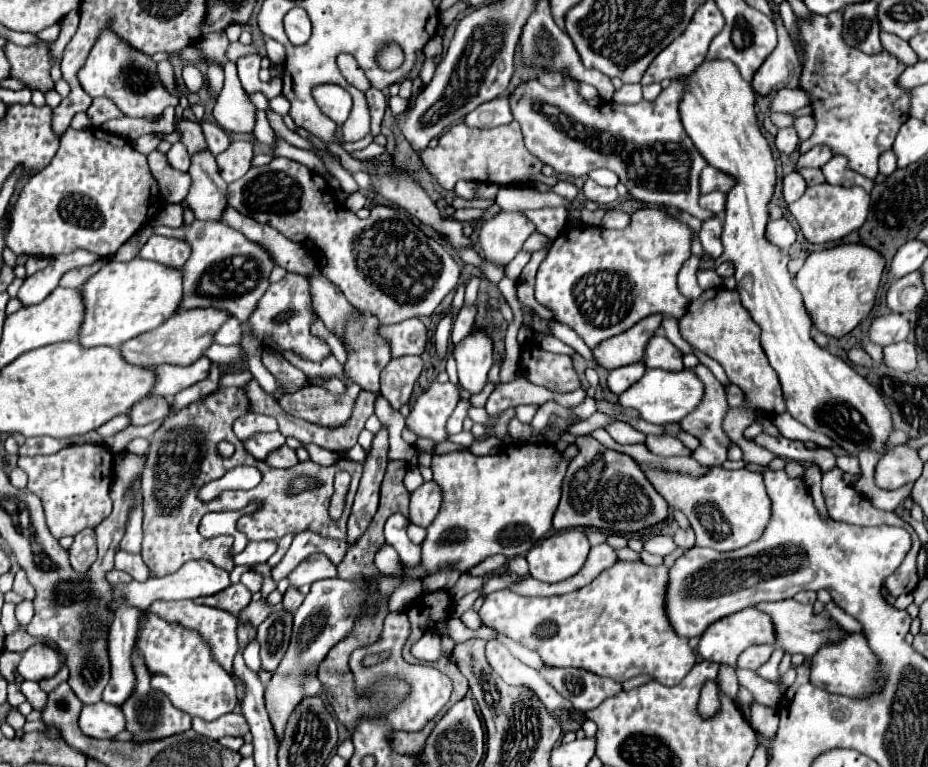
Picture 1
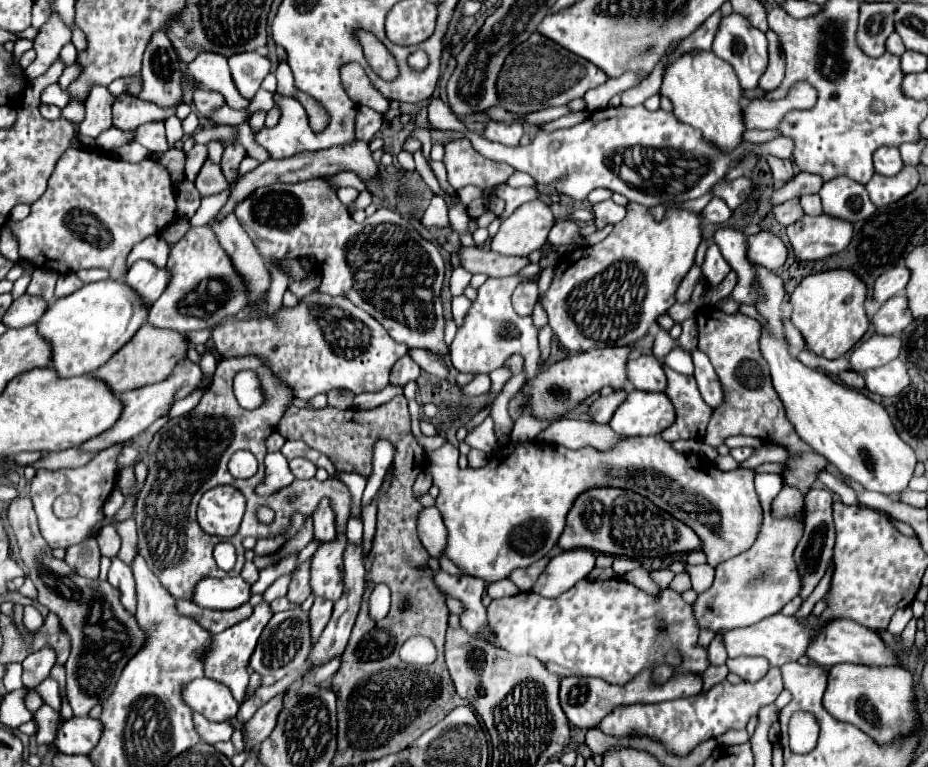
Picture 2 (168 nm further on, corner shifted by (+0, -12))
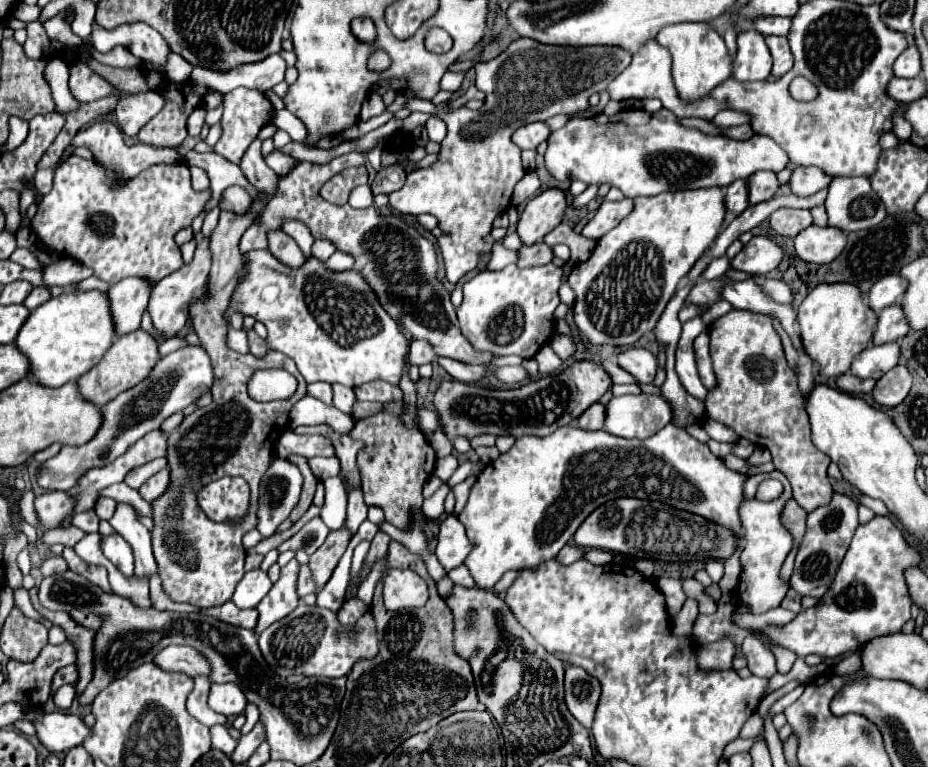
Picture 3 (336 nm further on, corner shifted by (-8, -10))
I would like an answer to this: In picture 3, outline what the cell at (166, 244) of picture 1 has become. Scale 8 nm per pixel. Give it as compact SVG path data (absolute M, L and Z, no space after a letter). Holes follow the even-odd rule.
M125 277L109 289L111 313L115 313L115 329L119 329L119 335L139 329L153 287L145 277Z

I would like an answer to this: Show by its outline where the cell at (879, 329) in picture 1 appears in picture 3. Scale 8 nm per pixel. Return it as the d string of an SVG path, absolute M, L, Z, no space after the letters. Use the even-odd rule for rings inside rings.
M897 341L883 345L869 345L851 363L849 373L861 379L879 379L883 373L893 369L901 357L901 345Z

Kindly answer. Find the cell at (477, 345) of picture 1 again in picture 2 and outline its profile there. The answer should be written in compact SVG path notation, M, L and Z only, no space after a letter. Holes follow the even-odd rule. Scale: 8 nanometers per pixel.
M489 277L479 289L477 299L471 301L471 307L465 315L463 325L457 329L457 335L451 343L451 363L461 373L491 373L501 367L511 355L523 355L525 365L537 365L539 361L539 345L537 345L537 329L531 317L521 317L513 311L511 293L523 281L531 281L535 277Z

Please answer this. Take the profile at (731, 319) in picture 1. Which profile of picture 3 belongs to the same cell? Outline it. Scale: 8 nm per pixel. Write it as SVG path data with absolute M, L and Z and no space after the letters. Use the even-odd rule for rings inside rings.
M733 309L709 327L711 359L717 387L707 393L705 407L713 421L731 427L739 437L771 451L775 467L789 479L795 501L811 513L831 499L827 467L831 459L811 443L811 427L797 377L789 369L781 339L771 319L761 313Z

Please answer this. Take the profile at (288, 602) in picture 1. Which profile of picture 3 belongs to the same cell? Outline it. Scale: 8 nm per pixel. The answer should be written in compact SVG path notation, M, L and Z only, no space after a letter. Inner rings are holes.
M343 529L339 531L331 531L325 539L325 543L309 557L309 569L311 569L311 577L315 581L317 591L329 581L333 569L337 567L341 555L345 553L349 543L349 533Z

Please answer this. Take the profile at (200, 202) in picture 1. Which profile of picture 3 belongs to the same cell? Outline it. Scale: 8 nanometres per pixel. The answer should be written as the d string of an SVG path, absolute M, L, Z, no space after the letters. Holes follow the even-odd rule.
M249 251L243 255L243 273L237 279L225 319L229 321L233 313L241 313L243 317L251 315L255 321L261 321L267 327L269 349L283 351L287 357L291 357L307 383L325 381L355 387L373 379L383 379L397 385L403 377L405 357L411 341L405 339L395 321L391 321L379 301L375 301L375 293L367 289L367 283L363 277L359 277L359 273L327 273L325 263L317 261L315 257L311 257L297 271L291 271L269 251Z

